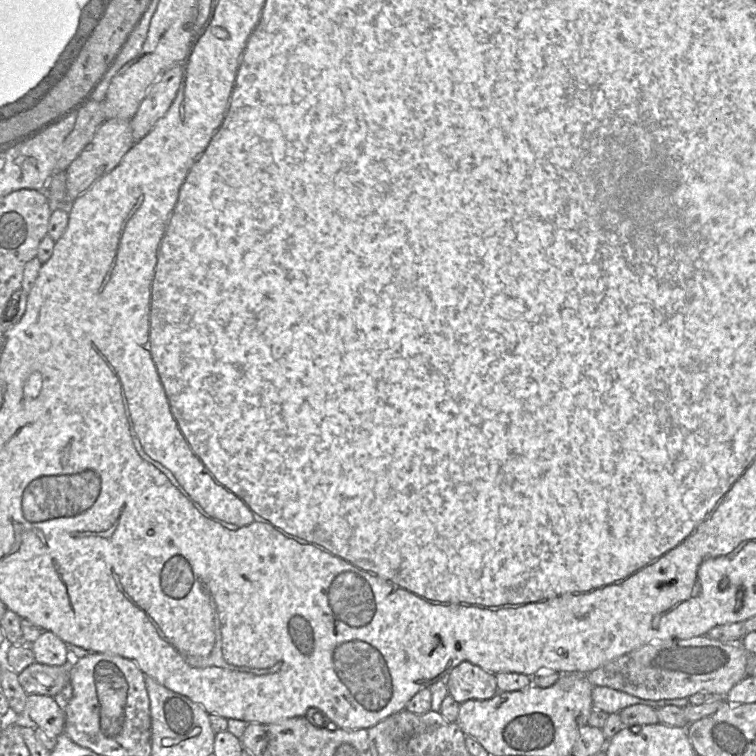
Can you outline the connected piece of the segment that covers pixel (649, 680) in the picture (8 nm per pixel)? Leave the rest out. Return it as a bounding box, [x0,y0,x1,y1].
[586,636,755,700]

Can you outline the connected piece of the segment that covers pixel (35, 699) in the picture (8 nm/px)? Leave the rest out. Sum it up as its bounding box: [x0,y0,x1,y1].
[25,694,65,737]

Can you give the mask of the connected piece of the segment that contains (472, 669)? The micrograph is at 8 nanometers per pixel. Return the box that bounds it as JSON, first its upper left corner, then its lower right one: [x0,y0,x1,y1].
[446,662,497,704]

